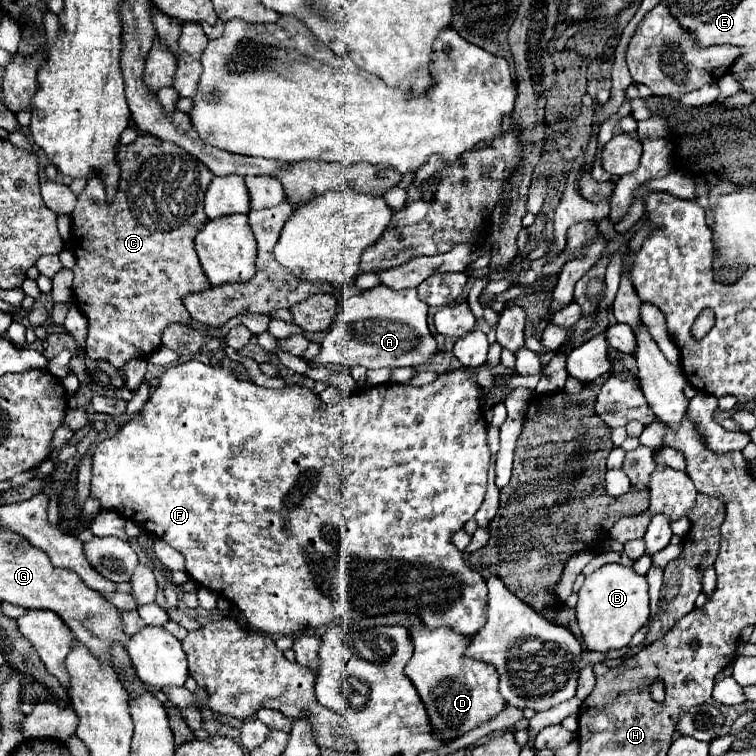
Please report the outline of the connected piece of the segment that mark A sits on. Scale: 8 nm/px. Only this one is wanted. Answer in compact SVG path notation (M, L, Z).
M381 284L345 300L343 312L325 334L315 362L349 368L357 364L365 368L423 368L431 362L429 348L437 348L437 342L427 328L427 304L417 298L417 290L391 290Z

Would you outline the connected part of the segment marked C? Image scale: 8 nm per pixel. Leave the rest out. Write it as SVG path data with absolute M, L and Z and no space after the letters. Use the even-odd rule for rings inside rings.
M143 134L127 146L117 144L115 158L119 162L121 176L113 200L107 200L103 178L99 178L97 172L91 174L71 214L73 236L69 246L77 260L73 266L75 306L89 322L85 352L91 360L105 358L121 370L127 362L153 354L161 346L161 336L167 326L189 326L191 316L183 306L183 298L211 288L195 250L195 234L209 222L203 210L203 198L213 174L193 154L151 134Z

